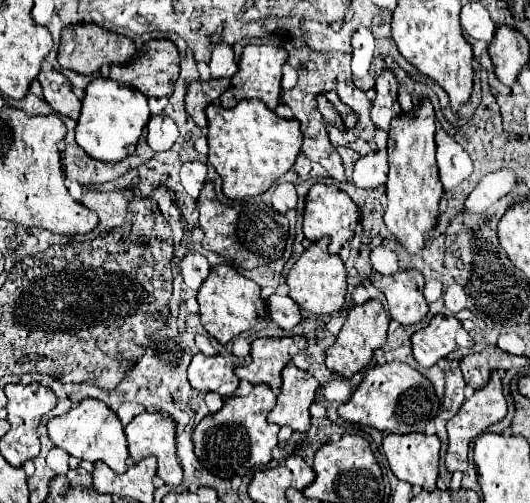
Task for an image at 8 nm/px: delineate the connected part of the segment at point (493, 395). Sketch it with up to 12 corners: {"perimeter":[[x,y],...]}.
{"perimeter":[[497,371],[447,423],[449,473],[467,469],[469,441],[507,415]]}

